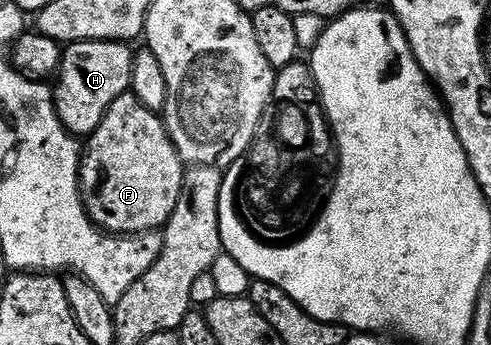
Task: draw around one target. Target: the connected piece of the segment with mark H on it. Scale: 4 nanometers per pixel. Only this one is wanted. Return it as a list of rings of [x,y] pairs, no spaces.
[[[85,38],[66,43],[59,55],[59,69],[53,78],[55,111],[61,124],[76,136],[86,136],[101,124],[101,116],[117,100],[128,93],[131,85],[132,47],[126,41],[110,42],[104,38]]]

